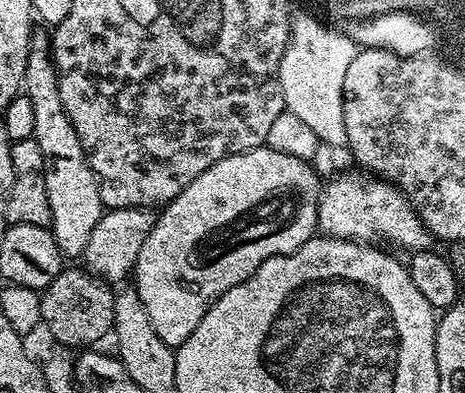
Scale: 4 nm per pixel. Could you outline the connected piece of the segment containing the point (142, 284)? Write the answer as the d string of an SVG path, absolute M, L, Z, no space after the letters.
M268 146L256 147L215 161L179 197L160 208L147 241L143 241L143 249L139 249L135 268L137 296L160 339L171 348L181 347L195 333L195 325L203 321L209 306L227 289L235 289L235 285L247 281L272 255L289 255L314 238L319 231L317 206L322 184L312 162Z

